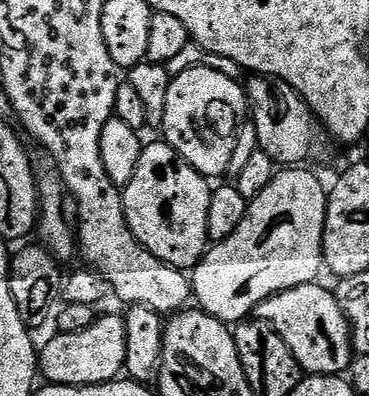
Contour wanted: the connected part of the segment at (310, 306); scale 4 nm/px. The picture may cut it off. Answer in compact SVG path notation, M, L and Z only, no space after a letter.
M320 282L303 284L277 296L263 300L257 306L255 319L264 320L290 346L290 354L300 363L305 373L313 376L339 376L352 367L352 327L348 325L346 314L336 300L335 291L326 289Z

